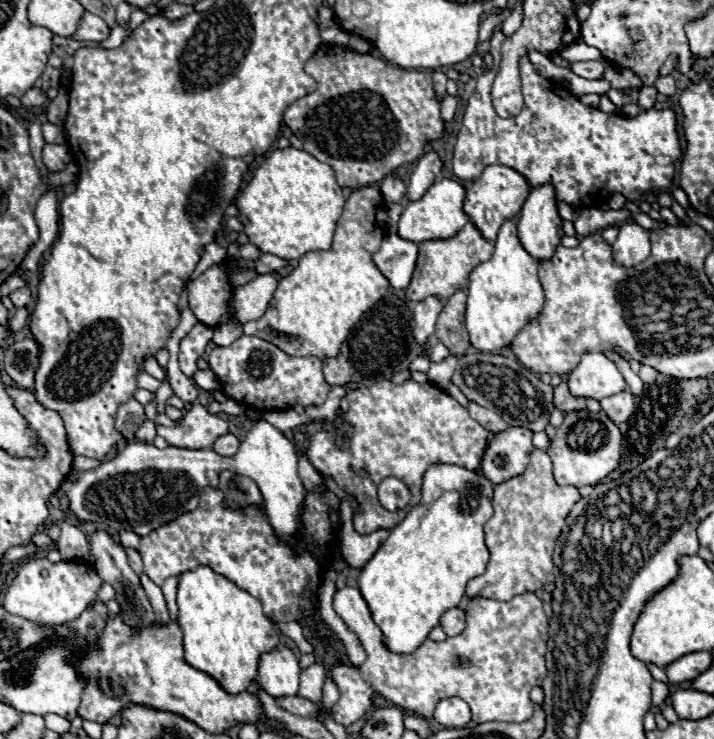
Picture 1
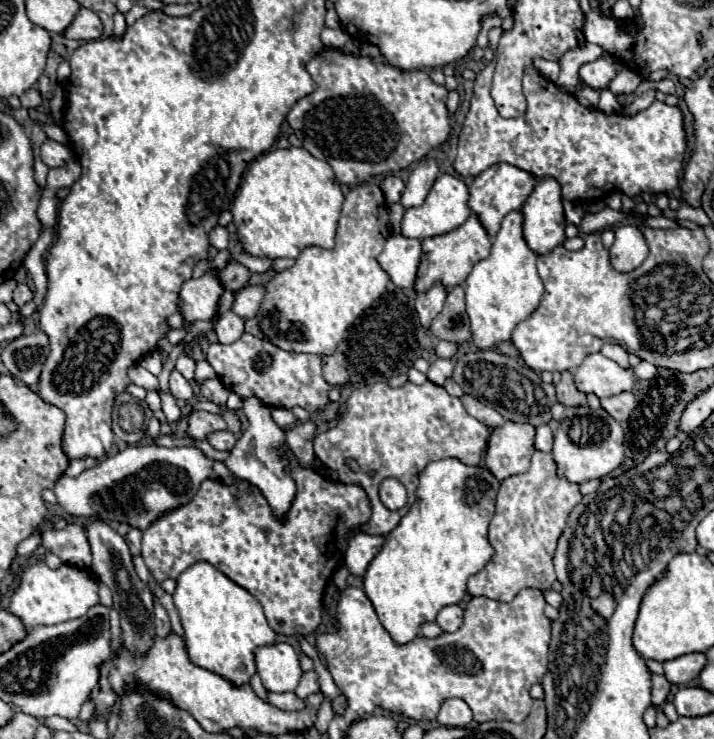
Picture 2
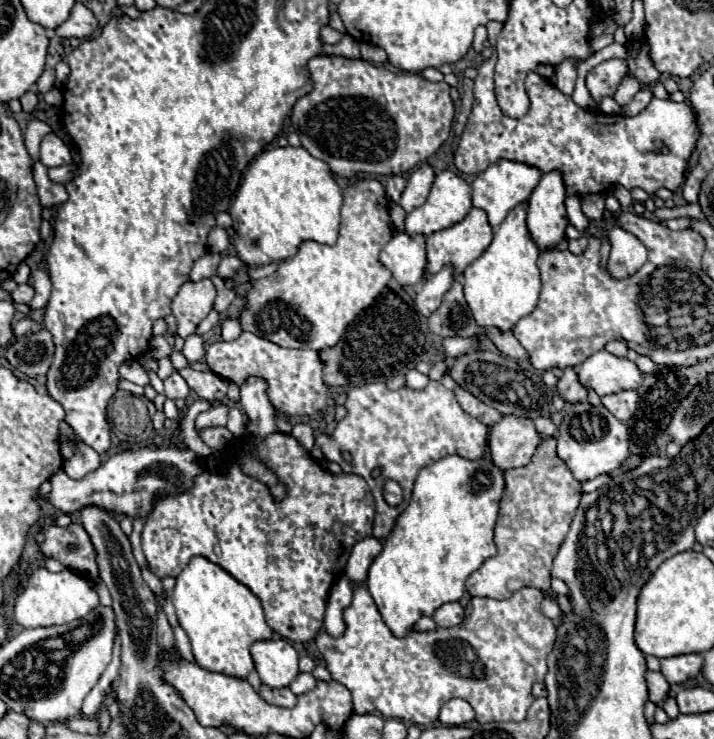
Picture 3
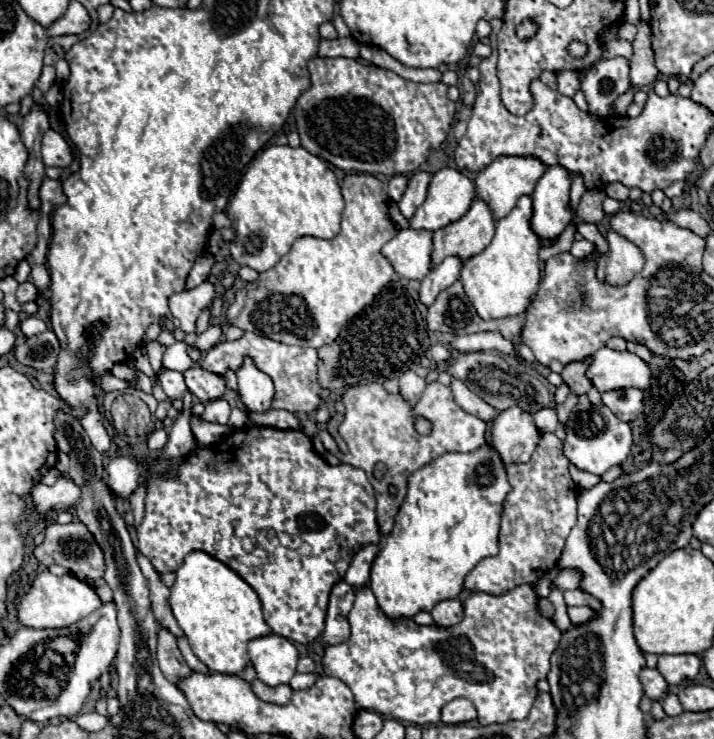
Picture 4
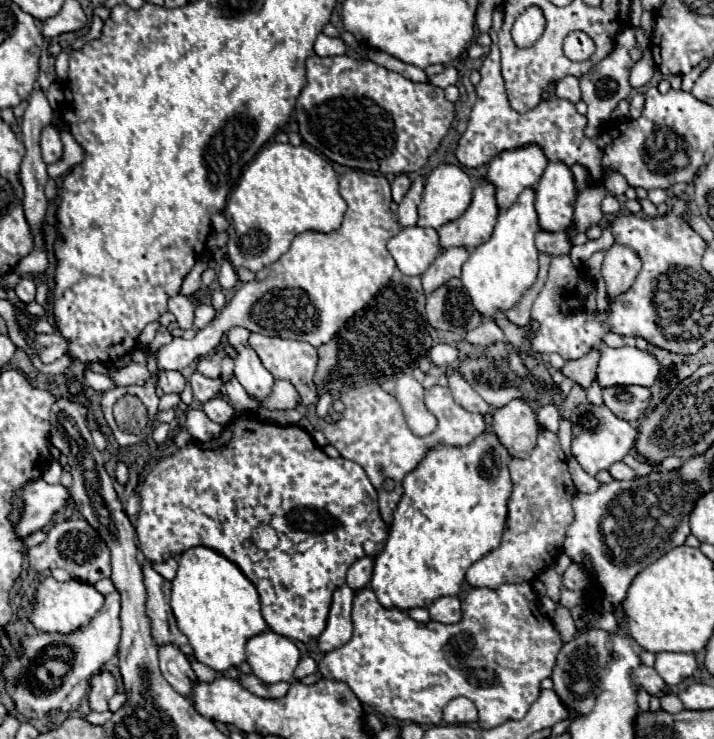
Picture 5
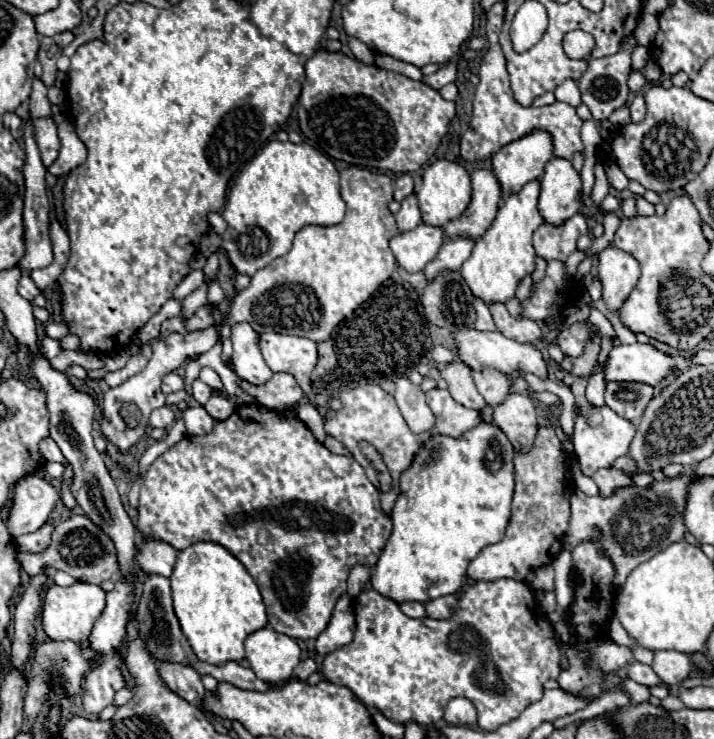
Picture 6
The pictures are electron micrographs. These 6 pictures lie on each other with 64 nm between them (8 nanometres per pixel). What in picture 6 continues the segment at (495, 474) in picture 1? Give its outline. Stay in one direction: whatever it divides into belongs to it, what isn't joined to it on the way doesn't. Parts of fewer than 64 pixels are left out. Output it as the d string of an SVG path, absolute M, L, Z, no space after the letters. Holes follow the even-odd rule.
M512 394L508 400L494 408L494 426L498 426L508 440L512 442L516 452L530 452L538 422L536 422L536 408L526 394Z

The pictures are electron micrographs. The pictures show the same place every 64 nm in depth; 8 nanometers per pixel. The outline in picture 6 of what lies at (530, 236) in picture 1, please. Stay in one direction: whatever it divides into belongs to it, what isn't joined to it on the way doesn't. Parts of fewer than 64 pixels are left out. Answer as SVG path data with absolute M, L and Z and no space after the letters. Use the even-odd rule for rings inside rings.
M552 158L546 164L546 172L540 180L538 210L546 224L562 226L578 212L582 194L580 174L568 160Z

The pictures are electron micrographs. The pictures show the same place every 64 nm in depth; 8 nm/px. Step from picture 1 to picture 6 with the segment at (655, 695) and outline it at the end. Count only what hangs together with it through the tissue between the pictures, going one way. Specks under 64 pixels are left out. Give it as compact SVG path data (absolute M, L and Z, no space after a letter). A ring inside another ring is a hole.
M640 662L628 664L628 666L626 666L626 676L628 676L628 678L632 678L634 682L638 682L638 684L648 686L648 688L652 688L652 686L658 686L658 684L660 684L660 678L656 676L656 672L654 672L650 666L640 664Z

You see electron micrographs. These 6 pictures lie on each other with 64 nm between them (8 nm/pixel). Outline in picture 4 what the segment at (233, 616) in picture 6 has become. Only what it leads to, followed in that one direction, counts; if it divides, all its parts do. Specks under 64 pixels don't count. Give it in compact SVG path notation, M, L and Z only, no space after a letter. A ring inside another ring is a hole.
M192 552L186 556L184 564L176 572L176 582L172 586L170 594L170 608L174 612L174 618L178 620L182 632L186 634L192 652L198 656L200 662L208 666L210 672L222 672L222 674L240 674L250 666L250 656L248 656L248 642L254 638L262 638L272 634L270 626L262 618L262 604L258 594L236 574L232 572L226 564L220 560L208 556L206 552Z

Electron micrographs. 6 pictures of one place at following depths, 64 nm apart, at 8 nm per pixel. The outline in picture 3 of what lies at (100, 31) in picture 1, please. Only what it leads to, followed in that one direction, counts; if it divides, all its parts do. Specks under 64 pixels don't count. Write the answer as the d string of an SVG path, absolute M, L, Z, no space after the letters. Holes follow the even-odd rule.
M76 4L70 18L56 28L56 34L64 38L88 38L96 30L98 30L98 18L84 4Z

